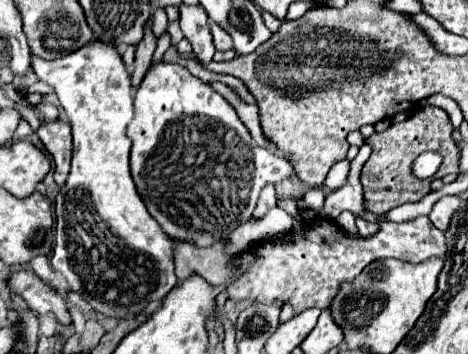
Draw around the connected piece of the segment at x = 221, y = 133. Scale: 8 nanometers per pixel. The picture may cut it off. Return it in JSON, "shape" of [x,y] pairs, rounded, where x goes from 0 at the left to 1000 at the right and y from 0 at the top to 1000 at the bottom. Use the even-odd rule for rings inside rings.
{"shape":[[[325,184],[303,240],[291,251],[286,336],[269,376],[282,393],[278,477],[295,545],[350,658],[376,681],[449,698],[462,681],[483,675],[509,636],[538,613],[556,540],[573,517],[590,517],[611,500],[628,506],[620,460],[573,421],[551,415],[521,347],[509,336],[500,302],[449,240],[410,218],[385,184]]]}

